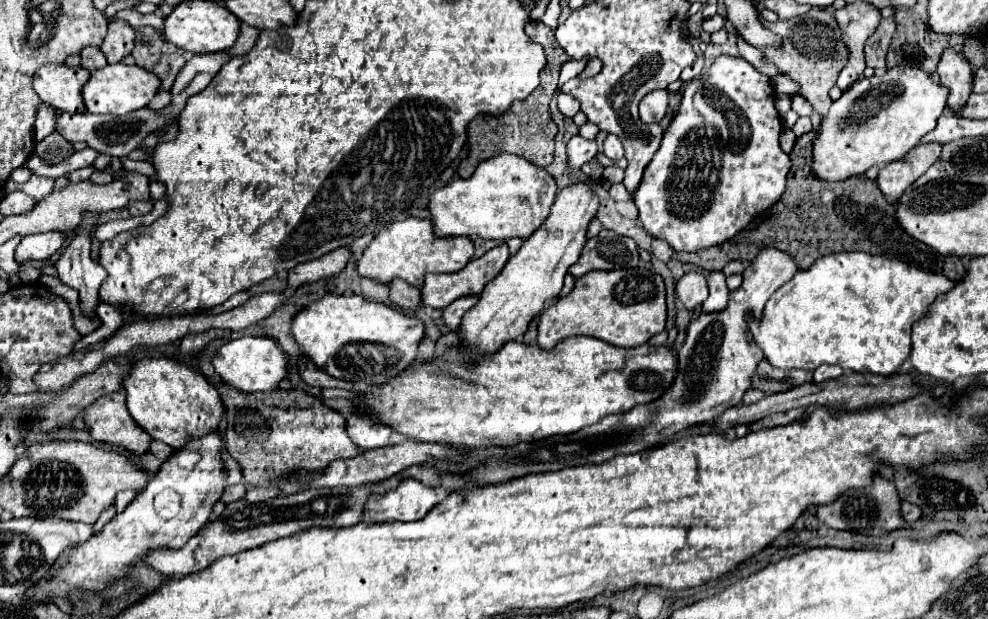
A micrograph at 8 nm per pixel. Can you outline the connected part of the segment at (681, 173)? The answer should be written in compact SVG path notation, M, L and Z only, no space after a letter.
M726 54L718 56L704 74L684 86L680 108L634 192L634 202L640 210L638 218L648 234L666 240L676 252L698 252L730 240L756 214L780 200L790 172L790 158L778 142L782 118L774 108L774 98L776 94L766 74L760 74L744 58Z

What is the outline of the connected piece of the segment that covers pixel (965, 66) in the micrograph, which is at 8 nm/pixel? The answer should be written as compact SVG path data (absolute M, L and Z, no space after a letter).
M946 48L942 52L940 64L936 68L936 78L940 84L944 84L950 90L948 96L948 108L956 110L964 106L964 100L968 100L970 92L972 92L972 66L970 62L958 54L952 48Z

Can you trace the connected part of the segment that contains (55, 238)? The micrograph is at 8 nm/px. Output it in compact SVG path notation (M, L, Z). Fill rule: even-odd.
M42 232L42 234L28 234L22 238L22 242L16 246L14 260L18 264L32 262L32 260L46 260L50 258L64 242L66 232Z

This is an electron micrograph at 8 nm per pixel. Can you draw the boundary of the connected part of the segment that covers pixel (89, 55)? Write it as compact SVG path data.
M82 48L80 60L82 60L82 66L88 68L88 72L94 72L96 68L104 68L108 64L100 48Z

